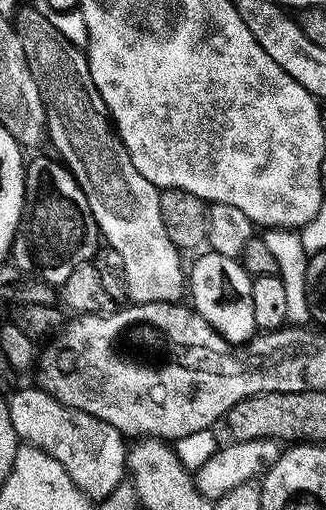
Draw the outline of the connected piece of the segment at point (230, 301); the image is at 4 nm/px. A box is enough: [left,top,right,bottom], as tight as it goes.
[189,251,257,345]

